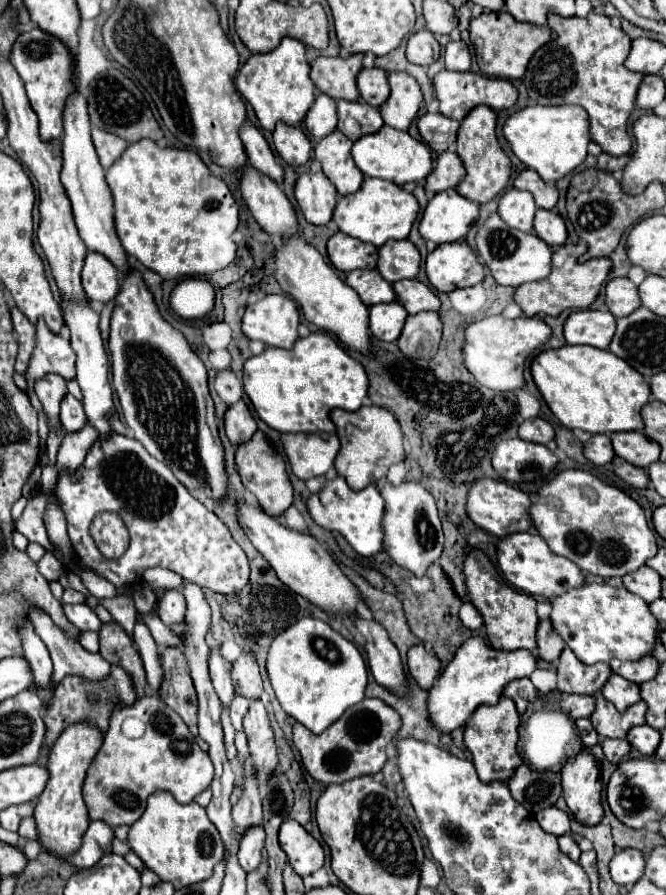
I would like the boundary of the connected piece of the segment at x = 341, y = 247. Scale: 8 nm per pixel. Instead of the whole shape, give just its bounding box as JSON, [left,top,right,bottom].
[327,232,377,272]

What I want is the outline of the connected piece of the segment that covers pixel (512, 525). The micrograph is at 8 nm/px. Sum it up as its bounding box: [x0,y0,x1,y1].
[465,478,533,538]

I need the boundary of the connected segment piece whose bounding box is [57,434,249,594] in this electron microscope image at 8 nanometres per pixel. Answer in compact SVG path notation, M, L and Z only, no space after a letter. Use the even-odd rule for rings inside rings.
M113 434L111 440L97 440L75 474L59 476L57 496L81 564L95 570L117 588L139 584L141 574L153 566L177 572L187 582L221 594L239 592L249 580L247 556L223 522L195 500L171 470L147 454L135 438ZM105 510L117 512L131 534L129 548L115 560L105 558L89 534L91 520Z

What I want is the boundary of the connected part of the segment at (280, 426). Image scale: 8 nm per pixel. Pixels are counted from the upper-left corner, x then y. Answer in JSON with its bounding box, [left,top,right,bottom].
[243,332,367,432]

